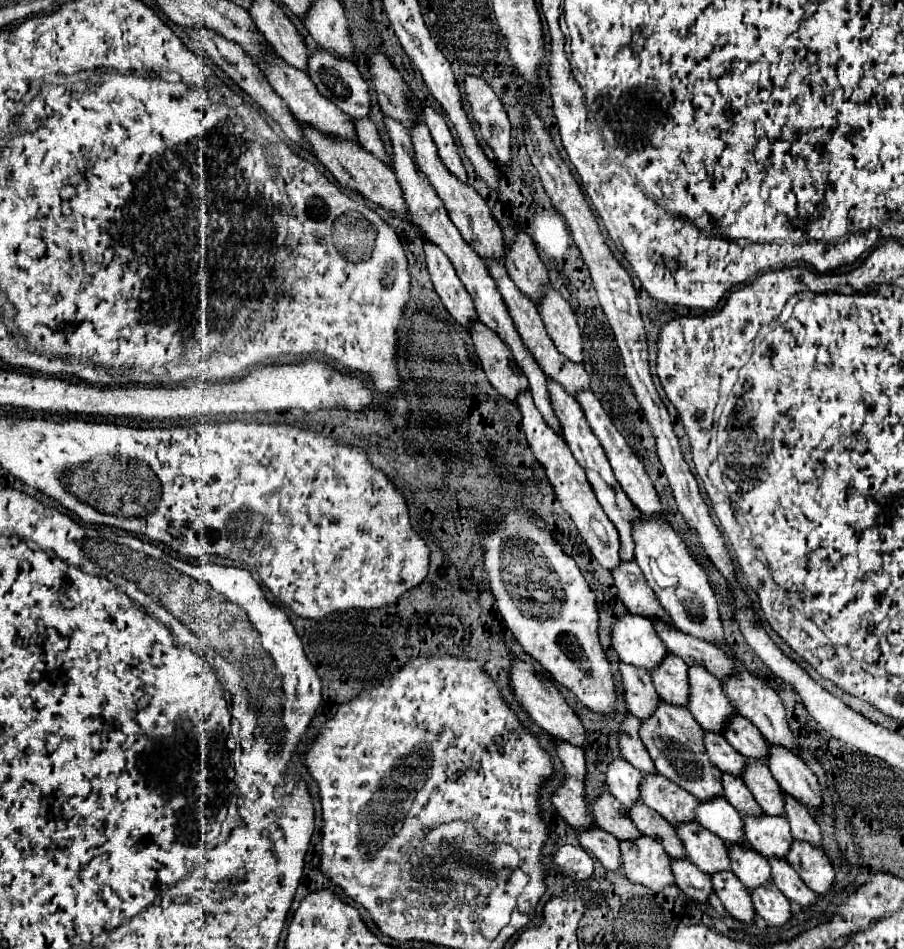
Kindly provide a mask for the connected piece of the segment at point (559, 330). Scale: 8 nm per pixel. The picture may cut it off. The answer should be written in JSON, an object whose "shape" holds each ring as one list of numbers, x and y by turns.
{"shape":[[548,283,544,287,544,295,540,299,538,311,544,319,546,331,550,339,554,341,556,349,566,355,570,361,580,363,582,361,582,337,580,329,576,325,576,315,568,301,560,297,560,293]]}

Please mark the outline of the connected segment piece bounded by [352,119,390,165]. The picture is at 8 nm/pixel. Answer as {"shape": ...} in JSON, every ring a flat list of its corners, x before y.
{"shape":[[352,119,352,123,356,127,356,135,358,135,362,147,366,147,378,159,382,159,384,163,390,165,390,161,386,159,386,153,384,153,384,147,382,147,382,139,380,139,380,133,378,133,376,125,372,121,368,121,368,119]]}

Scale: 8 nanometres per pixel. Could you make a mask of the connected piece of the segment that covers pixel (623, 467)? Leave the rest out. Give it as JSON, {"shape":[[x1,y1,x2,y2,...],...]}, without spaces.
{"shape":[[588,389,588,391,580,391,580,395,576,395,576,401,580,403,580,407,582,407,582,411,584,411,584,415,586,415,588,423,590,423,590,427,592,427,592,431,594,431,594,435,598,437,600,445,604,447,606,457,608,457,608,461,610,461,610,465,612,465,612,471,614,471,618,483,622,485,624,493,630,497,630,501,632,501,642,513,646,513,646,515,662,513,662,505,660,505,660,501,658,501,658,495,656,495,656,491,654,491,654,487,652,487,650,477,648,477,646,471,644,471,644,465,638,461,638,457,634,455,634,451,630,449,630,445,626,443,626,439,624,439,624,437,620,435,620,431,614,427,610,415,604,411,604,407,602,407,602,403,596,399,596,395,594,395,590,389]]}

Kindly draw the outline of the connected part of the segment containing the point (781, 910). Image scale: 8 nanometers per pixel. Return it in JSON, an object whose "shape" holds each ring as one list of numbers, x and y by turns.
{"shape":[[770,883,768,887,752,889,750,897,752,897,752,903,756,907,756,913,760,917,764,917,764,921,772,927,784,925,792,917,788,899,784,897,782,891,778,891,778,887,774,883]]}

